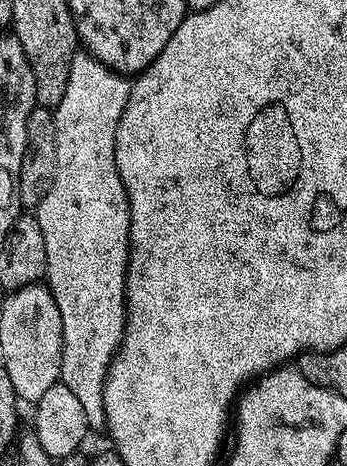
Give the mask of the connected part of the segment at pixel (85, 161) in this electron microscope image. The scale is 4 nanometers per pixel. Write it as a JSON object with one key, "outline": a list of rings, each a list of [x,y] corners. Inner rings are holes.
{"outline":[[[80,51],[73,56],[70,63],[70,79],[66,79],[66,93],[54,106],[56,119],[56,146],[58,147],[58,167],[54,171],[54,183],[50,183],[50,191],[39,201],[34,210],[38,219],[38,227],[42,227],[42,239],[46,239],[46,284],[48,290],[54,295],[54,303],[58,305],[58,315],[62,317],[62,367],[60,368],[60,381],[70,391],[74,391],[76,398],[82,403],[82,411],[86,411],[89,430],[96,431],[104,425],[104,380],[108,374],[108,368],[112,362],[112,356],[116,354],[121,339],[124,337],[124,320],[128,314],[124,306],[124,288],[126,287],[126,275],[128,274],[128,232],[130,231],[130,219],[128,218],[128,192],[118,175],[118,167],[114,159],[116,150],[116,132],[122,111],[128,102],[128,96],[132,90],[132,81],[127,76],[121,75],[106,68],[97,57],[91,57],[88,52]]]}

